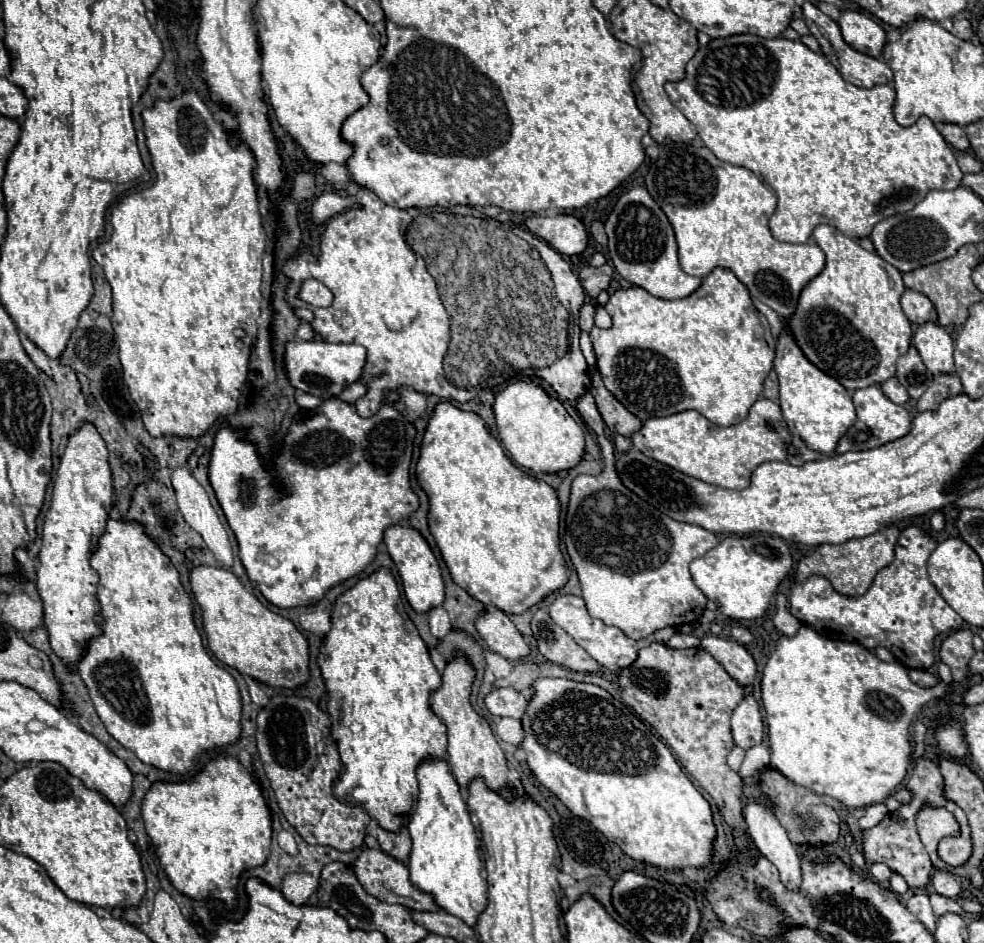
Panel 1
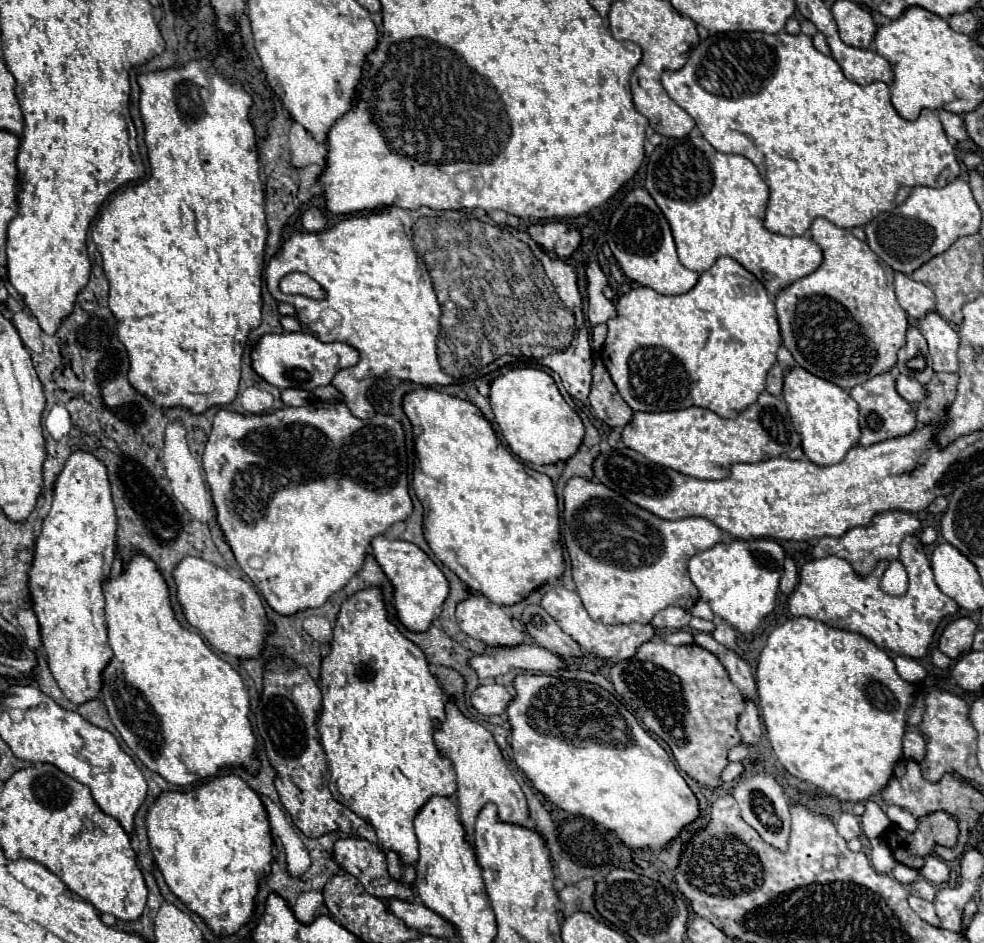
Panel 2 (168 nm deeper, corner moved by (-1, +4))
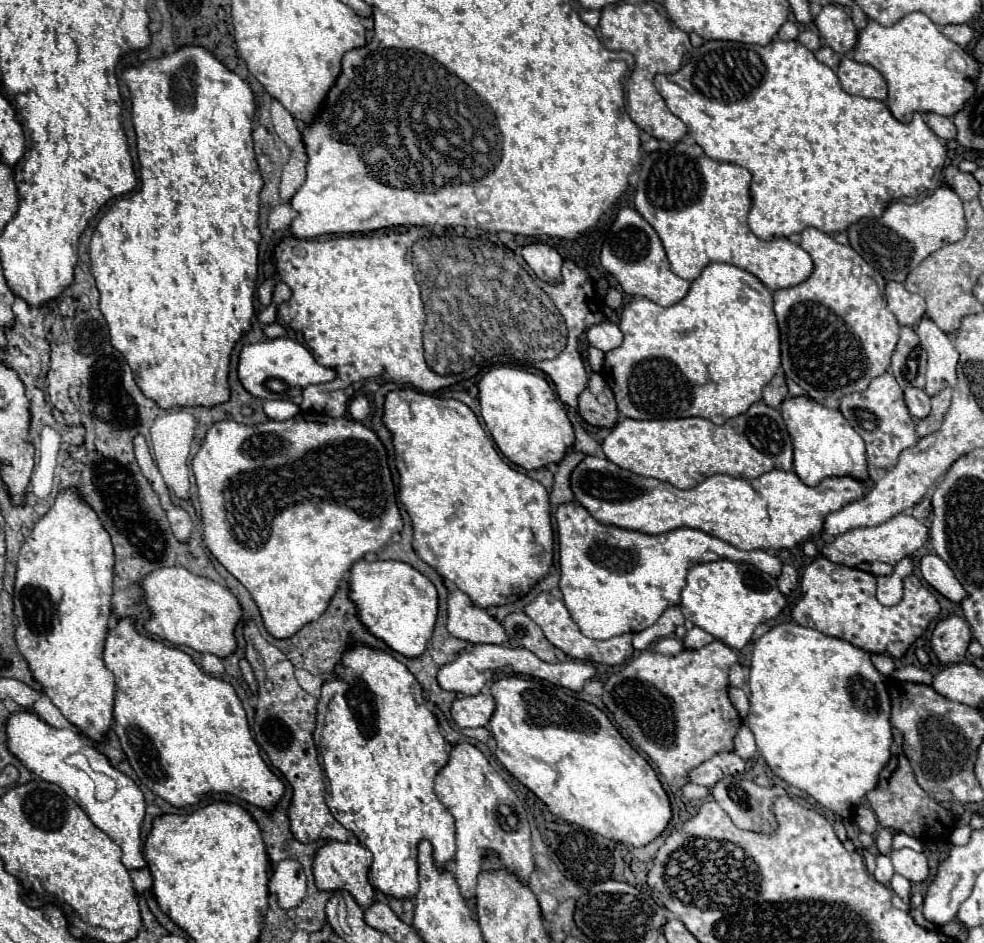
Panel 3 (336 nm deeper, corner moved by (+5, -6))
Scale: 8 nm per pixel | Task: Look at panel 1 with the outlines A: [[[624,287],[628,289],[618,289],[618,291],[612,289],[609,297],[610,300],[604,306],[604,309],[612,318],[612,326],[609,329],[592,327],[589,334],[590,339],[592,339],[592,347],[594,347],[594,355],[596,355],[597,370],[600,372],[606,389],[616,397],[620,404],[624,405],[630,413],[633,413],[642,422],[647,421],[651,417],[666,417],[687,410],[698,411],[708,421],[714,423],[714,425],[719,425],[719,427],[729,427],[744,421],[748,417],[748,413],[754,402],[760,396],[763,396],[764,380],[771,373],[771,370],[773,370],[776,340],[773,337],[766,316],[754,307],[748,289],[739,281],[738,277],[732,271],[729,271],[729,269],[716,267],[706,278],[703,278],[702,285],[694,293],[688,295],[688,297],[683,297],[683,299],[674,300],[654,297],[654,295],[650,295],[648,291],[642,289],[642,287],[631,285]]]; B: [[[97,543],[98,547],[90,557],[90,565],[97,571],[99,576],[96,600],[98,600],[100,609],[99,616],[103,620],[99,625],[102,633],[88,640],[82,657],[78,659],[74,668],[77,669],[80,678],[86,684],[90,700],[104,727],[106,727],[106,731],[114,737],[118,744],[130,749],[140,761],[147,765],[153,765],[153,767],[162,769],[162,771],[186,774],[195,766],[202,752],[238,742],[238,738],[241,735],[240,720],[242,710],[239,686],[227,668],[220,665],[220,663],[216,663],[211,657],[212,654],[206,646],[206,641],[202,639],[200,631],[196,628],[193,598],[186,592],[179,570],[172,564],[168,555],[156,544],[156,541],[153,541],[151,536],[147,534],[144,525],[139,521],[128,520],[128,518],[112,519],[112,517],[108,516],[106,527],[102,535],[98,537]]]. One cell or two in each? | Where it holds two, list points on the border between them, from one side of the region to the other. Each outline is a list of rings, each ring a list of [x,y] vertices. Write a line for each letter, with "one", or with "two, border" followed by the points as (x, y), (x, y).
A: one
B: one

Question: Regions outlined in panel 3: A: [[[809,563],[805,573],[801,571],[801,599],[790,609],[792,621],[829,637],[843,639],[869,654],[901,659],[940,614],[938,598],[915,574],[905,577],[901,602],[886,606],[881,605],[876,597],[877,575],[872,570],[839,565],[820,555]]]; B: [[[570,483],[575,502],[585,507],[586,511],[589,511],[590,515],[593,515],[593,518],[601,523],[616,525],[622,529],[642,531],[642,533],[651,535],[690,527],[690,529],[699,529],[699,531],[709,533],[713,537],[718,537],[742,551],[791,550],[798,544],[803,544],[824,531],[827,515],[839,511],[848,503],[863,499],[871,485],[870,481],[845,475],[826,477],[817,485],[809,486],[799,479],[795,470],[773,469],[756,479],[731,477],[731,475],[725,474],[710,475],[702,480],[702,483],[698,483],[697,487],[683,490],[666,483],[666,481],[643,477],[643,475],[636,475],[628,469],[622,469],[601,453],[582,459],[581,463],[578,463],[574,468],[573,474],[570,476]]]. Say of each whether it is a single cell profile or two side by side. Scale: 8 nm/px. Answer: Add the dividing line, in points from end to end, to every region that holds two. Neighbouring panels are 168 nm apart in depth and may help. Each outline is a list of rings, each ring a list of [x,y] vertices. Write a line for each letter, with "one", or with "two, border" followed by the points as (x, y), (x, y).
A: one
B: one

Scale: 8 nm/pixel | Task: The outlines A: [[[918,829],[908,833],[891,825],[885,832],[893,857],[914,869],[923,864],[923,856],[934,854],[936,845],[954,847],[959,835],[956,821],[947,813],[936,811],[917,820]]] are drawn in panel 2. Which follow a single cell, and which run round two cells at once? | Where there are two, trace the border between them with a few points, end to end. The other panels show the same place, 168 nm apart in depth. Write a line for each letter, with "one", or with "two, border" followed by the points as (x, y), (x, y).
A: one

